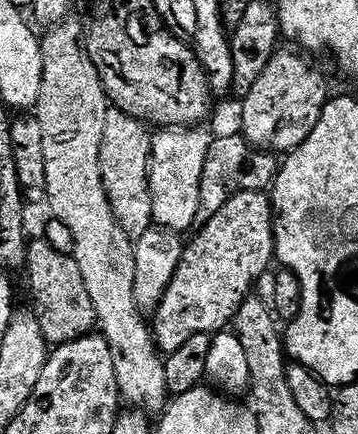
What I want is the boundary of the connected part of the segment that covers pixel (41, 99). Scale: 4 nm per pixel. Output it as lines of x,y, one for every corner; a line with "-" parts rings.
67,20
59,26
55,26
52,30
49,30
46,37
41,38
41,87
38,95
38,103
36,106
36,120
39,123
40,131
43,135
43,167
44,177
42,180
42,186
46,191
46,199
50,207
51,213
70,231
70,235
74,241
72,247
72,256
77,264
78,270
81,273
81,278
84,279
85,290
88,291
89,298
92,299
92,307
96,311
98,320
96,322
97,328
100,330
100,335
108,343
108,351
112,351
112,367
116,371
116,383
118,384
118,392
121,400
126,401
128,406
133,407
138,411
145,411
147,414
158,415
162,410
166,408
168,404
168,390
166,384
166,371
163,354
160,352
155,338
152,336
152,329
149,324
146,325
142,322
140,316
140,310
136,306
133,299
133,277
134,277
134,255
132,252
131,240
126,237
118,227
118,222
114,220
114,212
110,209
110,204
106,198
106,192
104,191
104,183
102,182
102,176
100,175
100,147
102,146
102,135
104,133
104,119
106,118
106,110
108,108
108,98
103,91
103,85
99,79
95,65
91,59
89,59
85,44
82,40
81,24
75,20

